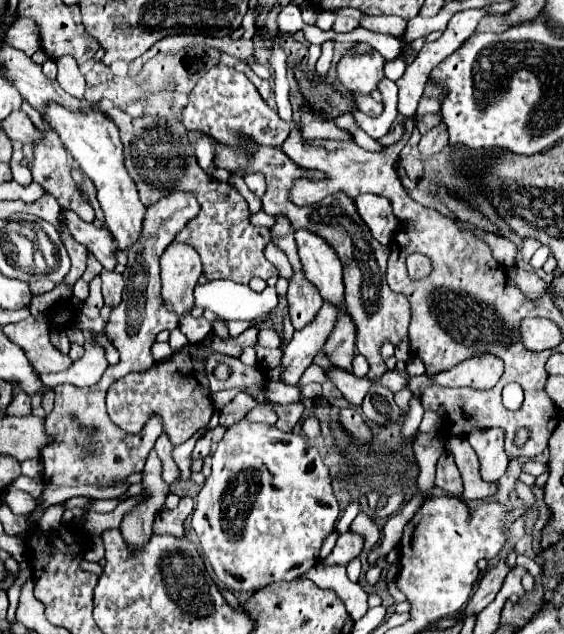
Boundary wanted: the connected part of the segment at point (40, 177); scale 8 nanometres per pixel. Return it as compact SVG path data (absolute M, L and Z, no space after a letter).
M23 101L23 107L21 107L21 109L31 117L31 121L33 121L39 129L45 131L45 143L35 147L35 163L33 163L33 167L31 167L33 179L45 189L45 193L49 193L51 197L55 197L57 203L59 203L63 209L71 209L71 211L75 211L83 221L91 223L91 221L95 220L94 210L91 209L91 205L89 205L87 201L81 199L81 193L79 193L79 189L75 187L75 183L73 183L73 179L71 179L71 167L69 167L69 163L67 163L67 151L63 149L59 137L43 123L41 113L39 113L37 109L33 109L31 105L27 105L27 101Z

